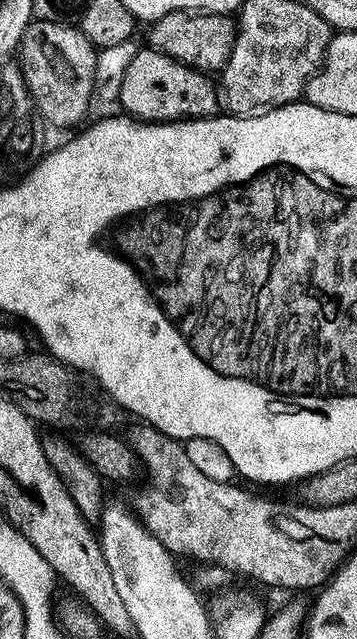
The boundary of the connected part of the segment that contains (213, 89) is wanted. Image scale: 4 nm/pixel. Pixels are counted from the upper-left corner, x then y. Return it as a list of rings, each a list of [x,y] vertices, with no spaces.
[[[144,46],[144,49],[141,52],[136,52],[133,54],[132,57],[128,60],[128,65],[124,68],[124,73],[120,76],[120,104],[125,113],[127,115],[142,120],[145,122],[175,122],[177,120],[202,120],[210,116],[217,115],[221,111],[222,108],[222,96],[221,93],[218,91],[218,84],[216,84],[211,75],[206,72],[199,72],[197,68],[191,68],[190,66],[186,66],[182,62],[178,62],[174,58],[170,58],[166,54],[162,54],[157,48],[151,46]]]

